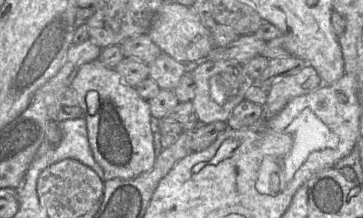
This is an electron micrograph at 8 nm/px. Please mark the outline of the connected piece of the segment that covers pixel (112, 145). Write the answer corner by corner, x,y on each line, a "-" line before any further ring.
99,59
86,63
71,83
77,100
85,113
87,133
94,159
104,170
106,180
113,178
131,179
153,168
158,153
154,147
155,119
148,101
141,98
137,90
124,83
120,74
106,67

